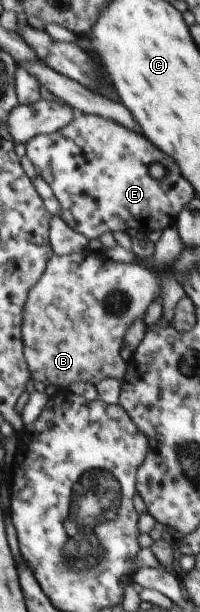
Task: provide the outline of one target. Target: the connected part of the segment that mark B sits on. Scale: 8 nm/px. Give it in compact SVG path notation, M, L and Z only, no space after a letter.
M90 249L82 250L80 253L65 255L65 256L52 256L47 263L46 269L38 283L30 290L28 299L24 304L23 309L23 322L21 327L21 337L23 339L24 355L26 363L31 373L31 377L36 381L42 381L47 387L48 385L55 385L59 391L68 390L68 386L76 381L92 383L96 385L103 379L114 378L118 381L124 380L127 370L127 362L122 359L120 355L121 347L128 329L128 326L137 318L144 317L148 309L148 305L154 301L154 298L161 295L161 281L160 278L146 266L138 264L136 261L130 263L115 262L105 255L105 252L94 251Z

